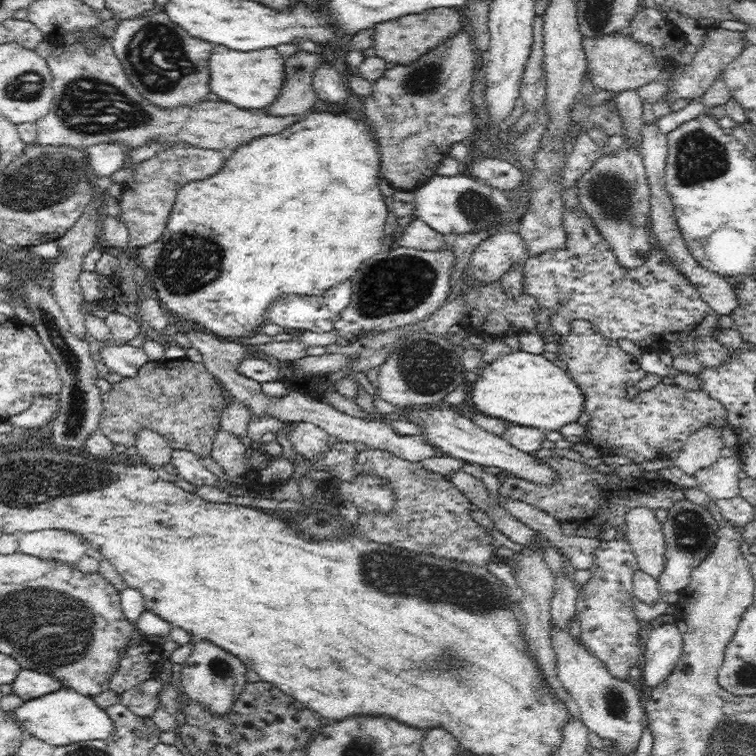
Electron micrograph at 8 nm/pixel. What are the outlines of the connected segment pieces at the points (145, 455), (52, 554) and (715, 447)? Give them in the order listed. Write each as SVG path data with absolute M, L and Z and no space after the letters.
M149 428L140 430L136 436L136 459L149 466L165 466L171 462L173 448L168 441Z
M42 530L19 534L18 551L42 559L78 564L89 547L78 534L66 530Z
M718 425L701 426L692 436L689 436L680 454L675 458L677 465L684 473L695 477L698 470L714 465L720 459L720 450L724 447L722 430Z

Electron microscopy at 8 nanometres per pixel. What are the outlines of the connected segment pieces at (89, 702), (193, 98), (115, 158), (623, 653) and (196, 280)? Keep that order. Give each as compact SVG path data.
M60 687L56 692L23 701L12 716L17 719L25 733L53 747L90 740L106 740L114 732L114 721L108 716L106 709L98 706L91 697L78 694L73 688Z
M163 9L136 19L119 21L119 26L111 34L110 41L114 55L118 57L131 85L150 104L158 108L174 110L178 106L194 106L200 100L206 100L208 92L211 92L208 66L214 45L206 40L190 36L190 33L186 32L182 26L170 21L168 14Z
M114 141L95 144L85 149L85 151L90 172L95 179L101 176L111 176L117 169L128 164L128 149Z
M623 538L602 540L594 551L594 562L589 570L591 578L581 586L576 596L580 639L591 655L598 657L608 671L619 679L629 680L632 667L641 665L642 656L638 649L640 628L644 625L633 610L633 576L639 569L636 555L631 545Z
M310 112L300 118L297 124L292 124L283 132L274 135L258 136L248 144L239 146L232 156L226 159L224 166L211 177L186 183L174 198L174 204L160 240L154 244L134 250L134 255L145 270L158 298L166 308L169 316L178 322L193 322L193 326L215 334L221 339L242 339L244 336L256 333L266 323L266 310L272 300L280 295L299 294L300 296L320 296L329 288L350 280L362 264L380 252L386 220L386 204L382 185L378 178L379 150L377 140L373 138L364 120L357 120L356 112L336 115L324 112Z

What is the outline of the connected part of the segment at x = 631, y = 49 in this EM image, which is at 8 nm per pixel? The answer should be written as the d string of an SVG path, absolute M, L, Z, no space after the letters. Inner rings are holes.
M608 34L602 38L583 39L583 50L588 60L585 76L594 85L594 88L608 90L610 94L622 90L636 90L640 86L660 80L660 66L658 59L652 55L650 47L640 45L627 34Z

